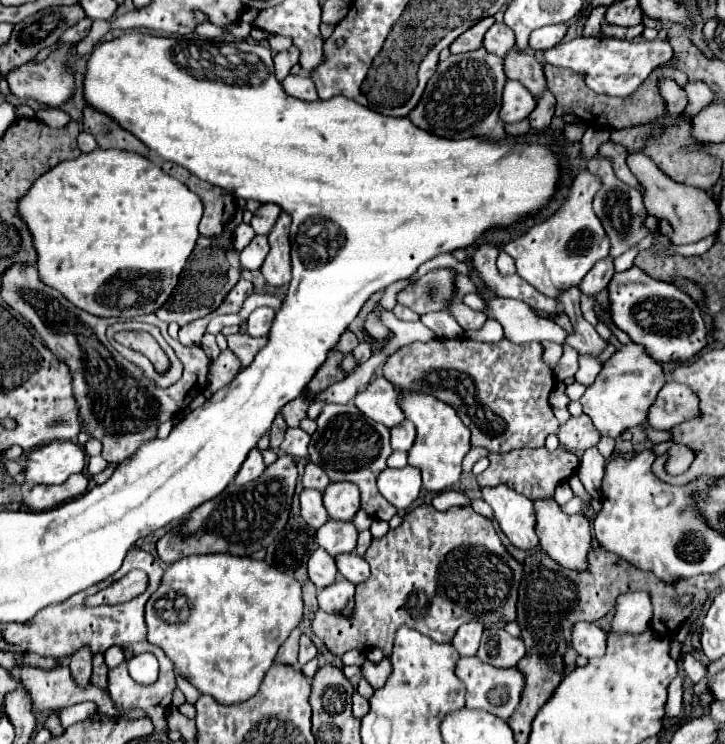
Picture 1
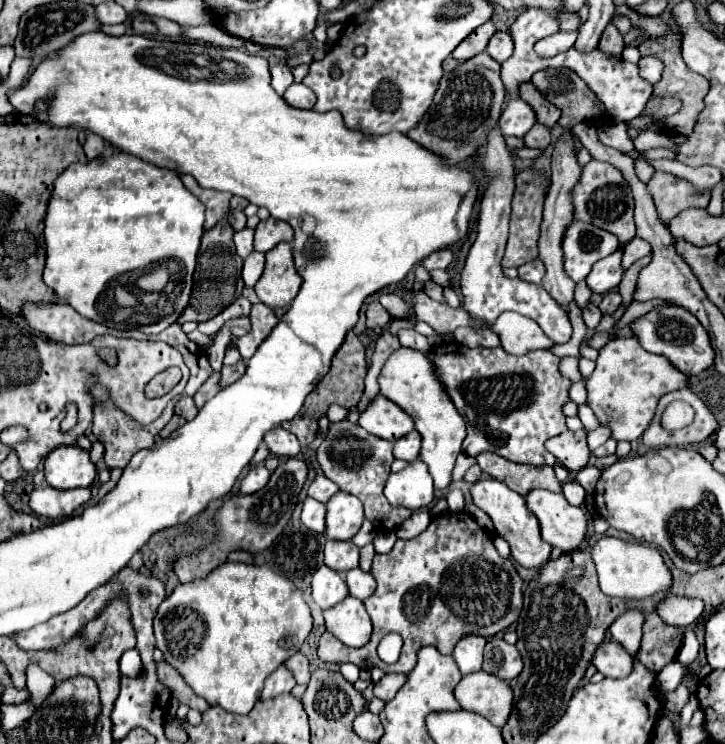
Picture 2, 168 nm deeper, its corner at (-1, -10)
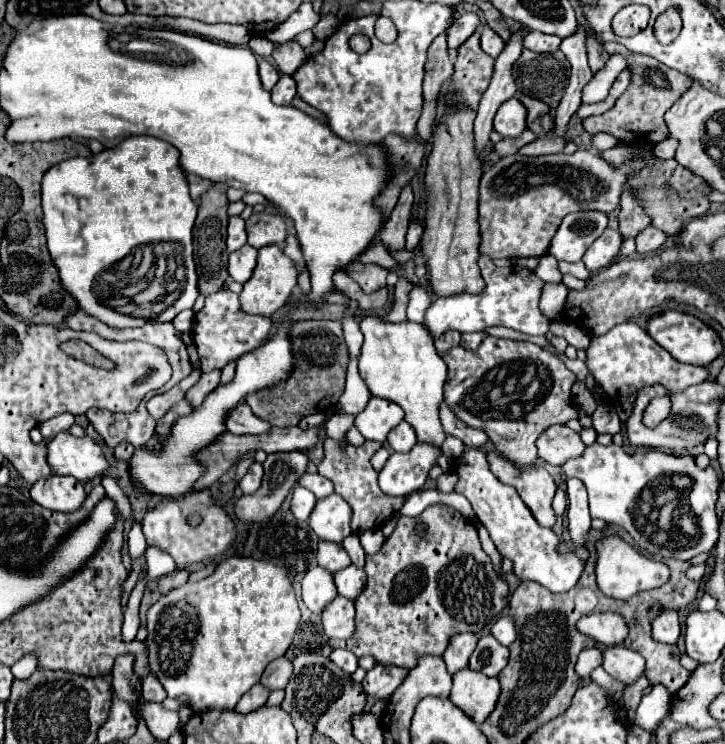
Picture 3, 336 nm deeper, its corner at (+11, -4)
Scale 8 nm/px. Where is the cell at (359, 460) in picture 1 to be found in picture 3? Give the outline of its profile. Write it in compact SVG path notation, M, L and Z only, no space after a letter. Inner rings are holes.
M330 436L324 438L324 460L318 464L318 472L322 476L326 476L328 480L332 480L336 494L340 494L352 506L352 510L354 510L352 532L354 534L362 534L364 530L370 530L370 528L380 528L388 518L398 514L404 504L404 498L386 496L378 488L378 480L376 480L378 474L372 468L370 458L380 448L382 448L380 442L370 442L370 440L366 440L362 446L350 446L350 444L342 444Z

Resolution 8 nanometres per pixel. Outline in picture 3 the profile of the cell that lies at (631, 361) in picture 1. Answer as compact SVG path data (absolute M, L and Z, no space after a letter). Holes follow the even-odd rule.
M626 322L614 326L604 336L594 336L584 360L588 372L594 376L596 384L604 390L606 402L616 404L620 398L628 398L632 392L638 392L646 386L662 384L668 392L680 392L692 384L700 384L708 378L708 370L700 366L690 366L676 362L664 348L660 348L644 328L638 324Z

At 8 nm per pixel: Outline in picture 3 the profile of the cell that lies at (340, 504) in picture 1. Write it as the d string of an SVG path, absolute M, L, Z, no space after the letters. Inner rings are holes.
M330 494L316 502L316 508L308 524L318 534L318 538L328 542L342 542L352 532L350 518L352 518L350 504L342 496Z

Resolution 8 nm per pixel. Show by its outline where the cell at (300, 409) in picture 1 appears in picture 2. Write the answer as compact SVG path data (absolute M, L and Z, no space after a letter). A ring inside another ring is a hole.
M350 330L344 338L344 344L338 348L338 352L332 358L332 366L330 366L328 374L318 382L318 386L312 390L312 394L308 394L300 414L296 414L296 418L292 418L288 422L282 422L282 426L286 430L290 430L292 434L296 434L302 448L306 448L318 436L318 420L326 414L330 404L340 404L344 408L352 408L360 402L362 392L364 392L364 376L366 376L366 348L364 348L362 340Z

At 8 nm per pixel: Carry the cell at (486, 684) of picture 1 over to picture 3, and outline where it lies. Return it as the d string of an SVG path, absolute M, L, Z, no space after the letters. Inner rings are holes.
M464 668L464 670L456 672L456 674L452 676L452 680L454 680L454 684L452 684L450 700L452 700L458 708L462 708L462 710L480 726L480 724L490 716L490 712L494 710L496 700L498 700L498 696L500 696L498 678L488 678L488 676L480 674L480 672L472 672L470 668Z

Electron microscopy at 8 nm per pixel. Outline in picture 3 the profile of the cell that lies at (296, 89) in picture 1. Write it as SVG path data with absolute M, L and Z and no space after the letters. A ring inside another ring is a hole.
M282 74L276 86L272 88L272 102L274 104L292 104L294 96L296 96L296 82L292 80L292 76Z

